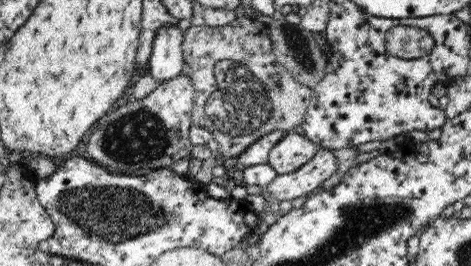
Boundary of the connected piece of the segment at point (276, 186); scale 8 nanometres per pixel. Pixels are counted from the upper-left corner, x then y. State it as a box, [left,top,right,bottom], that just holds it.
[267,146,338,201]

